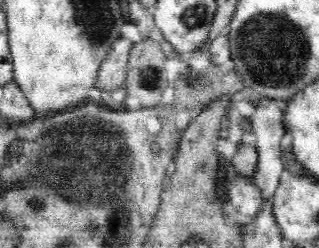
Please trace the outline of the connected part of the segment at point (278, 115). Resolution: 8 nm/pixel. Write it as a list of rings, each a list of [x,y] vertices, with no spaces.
[[[261,96],[254,105],[254,112],[249,119],[251,133],[255,136],[258,153],[257,170],[252,178],[260,189],[264,199],[275,193],[284,170],[280,154],[280,140],[286,134],[283,121],[283,110],[278,99]]]

